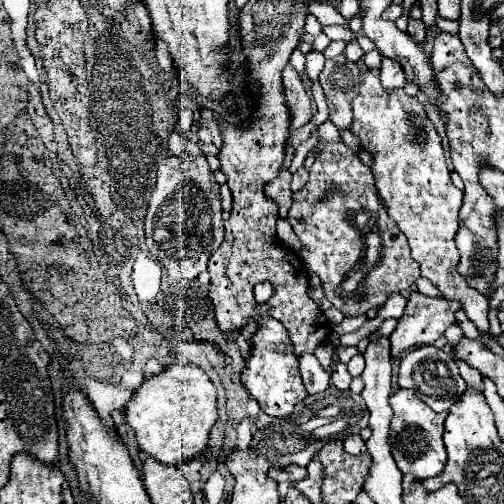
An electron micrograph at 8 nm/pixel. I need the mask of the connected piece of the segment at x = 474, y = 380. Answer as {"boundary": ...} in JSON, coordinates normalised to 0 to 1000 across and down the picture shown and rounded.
{"boundary":[[[901,710],[901,714],[905,714],[905,722],[911,730],[911,740],[923,754],[927,766],[931,770],[944,770],[944,774],[952,774],[954,778],[958,778],[960,764],[950,736],[915,716],[913,710]]]}

